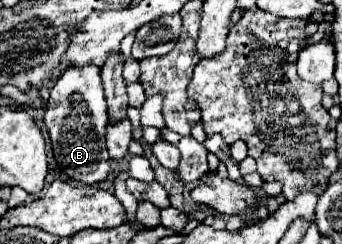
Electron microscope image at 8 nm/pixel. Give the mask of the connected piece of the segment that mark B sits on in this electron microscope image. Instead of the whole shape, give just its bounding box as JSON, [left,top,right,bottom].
[44,66,112,184]

